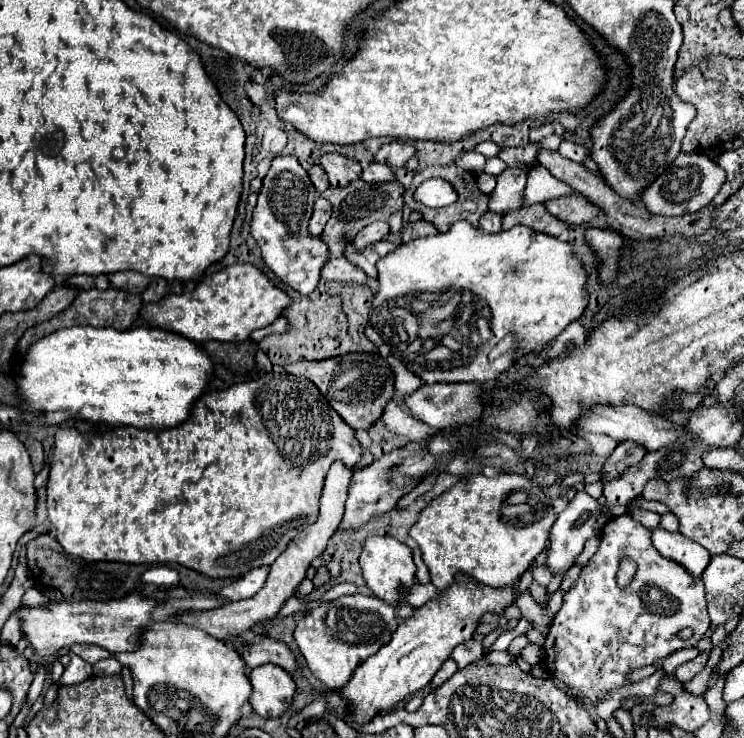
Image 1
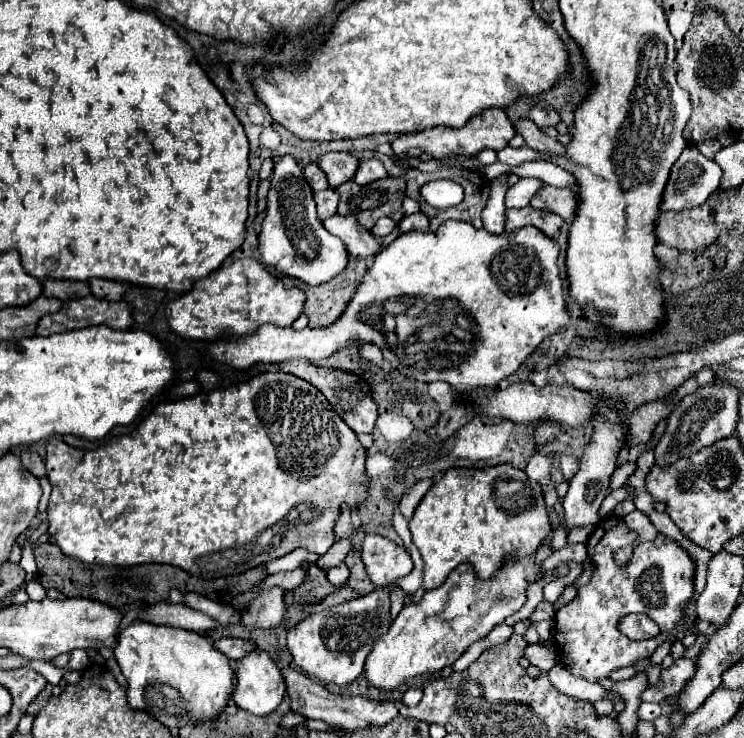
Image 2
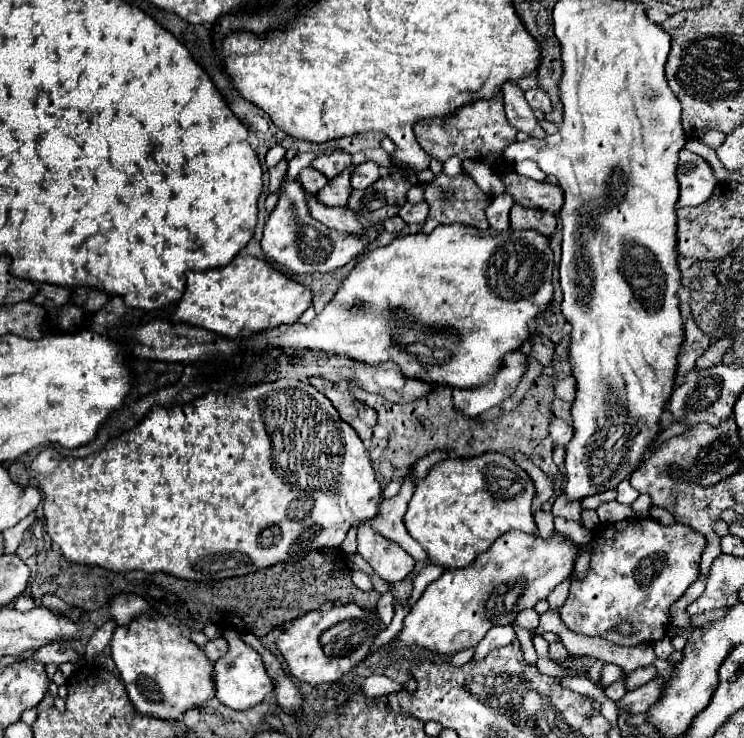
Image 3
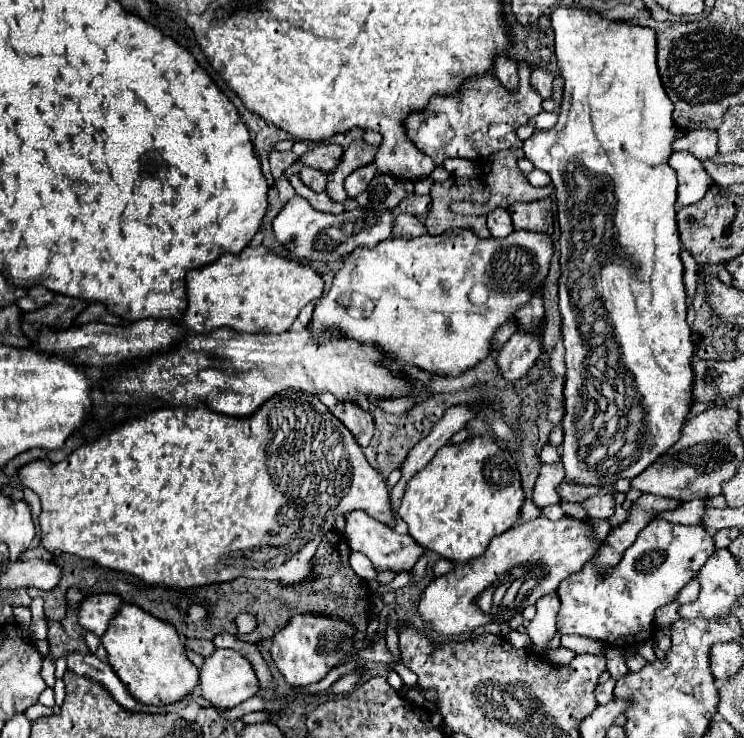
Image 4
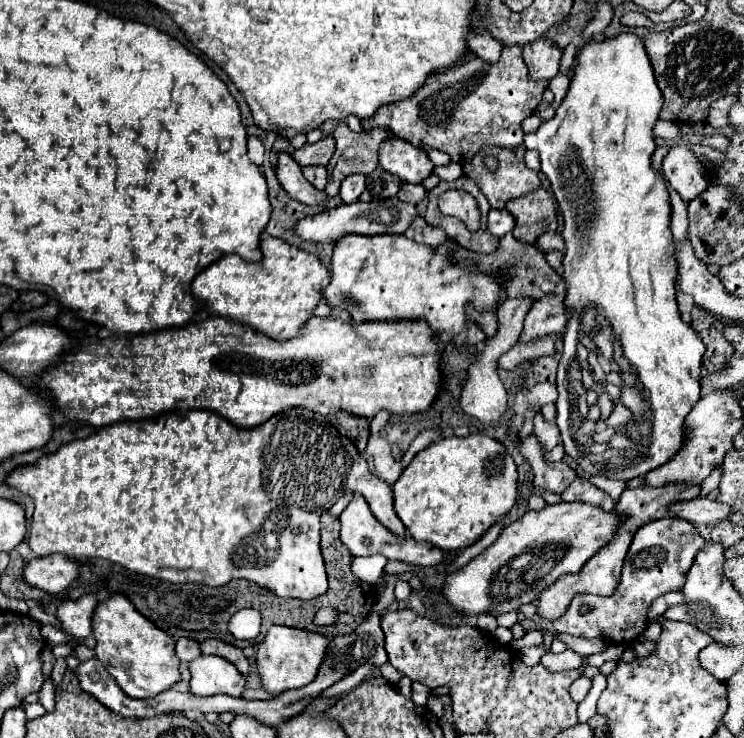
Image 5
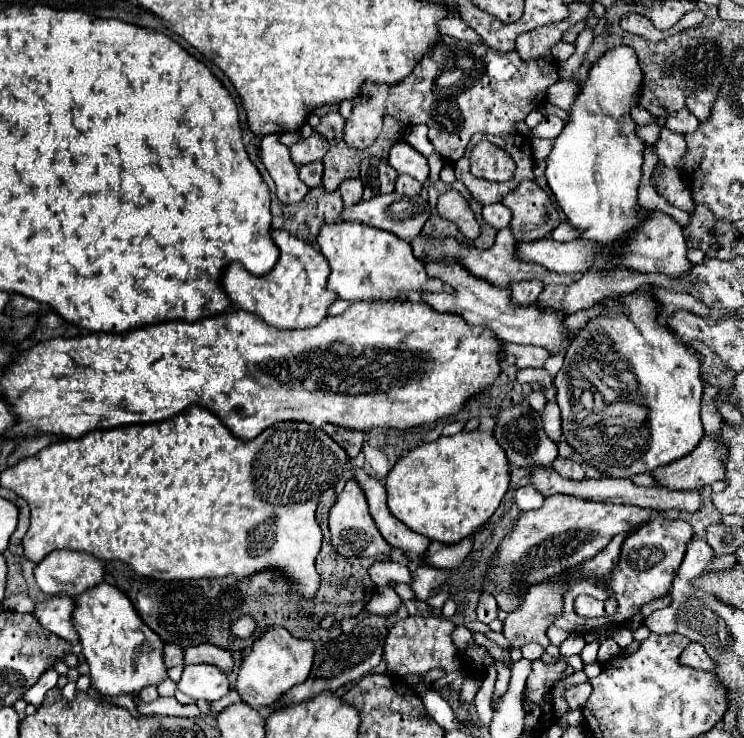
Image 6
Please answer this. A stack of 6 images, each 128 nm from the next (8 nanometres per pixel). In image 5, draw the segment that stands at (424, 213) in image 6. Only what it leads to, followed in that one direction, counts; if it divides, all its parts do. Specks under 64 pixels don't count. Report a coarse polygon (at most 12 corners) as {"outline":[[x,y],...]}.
{"outline":[[398,198],[302,216],[298,238],[336,244],[348,234],[402,234],[418,216]]}

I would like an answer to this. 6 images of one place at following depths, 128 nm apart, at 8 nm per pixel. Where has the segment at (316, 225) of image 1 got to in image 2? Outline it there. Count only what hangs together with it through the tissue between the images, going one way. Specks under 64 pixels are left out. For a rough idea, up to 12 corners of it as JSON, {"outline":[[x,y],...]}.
{"outline":[[332,188],[314,194],[320,222],[336,214],[338,194]]}

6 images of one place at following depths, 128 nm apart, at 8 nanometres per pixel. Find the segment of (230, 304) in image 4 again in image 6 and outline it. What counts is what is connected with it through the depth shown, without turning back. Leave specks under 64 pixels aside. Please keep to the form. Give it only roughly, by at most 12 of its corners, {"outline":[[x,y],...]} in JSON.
{"outline":[[272,230],[274,268],[222,272],[232,306],[274,328],[312,328],[336,294],[316,248]]}

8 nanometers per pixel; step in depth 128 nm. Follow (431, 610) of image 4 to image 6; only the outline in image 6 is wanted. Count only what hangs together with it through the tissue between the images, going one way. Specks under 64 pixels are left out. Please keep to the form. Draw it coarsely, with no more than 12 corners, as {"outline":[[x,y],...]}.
{"outline":[[548,496],[480,578],[518,594],[594,558],[652,510]]}

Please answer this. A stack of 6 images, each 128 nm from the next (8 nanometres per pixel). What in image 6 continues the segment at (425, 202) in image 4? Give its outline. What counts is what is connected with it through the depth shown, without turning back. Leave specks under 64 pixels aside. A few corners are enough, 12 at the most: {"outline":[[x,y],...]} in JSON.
{"outline":[[402,174],[396,180],[396,192],[416,196],[422,184]]}

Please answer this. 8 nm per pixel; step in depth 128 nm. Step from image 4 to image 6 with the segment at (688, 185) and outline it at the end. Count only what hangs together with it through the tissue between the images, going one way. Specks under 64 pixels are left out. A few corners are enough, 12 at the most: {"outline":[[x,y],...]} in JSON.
{"outline":[[662,128],[656,144],[658,158],[682,172],[686,140]]}

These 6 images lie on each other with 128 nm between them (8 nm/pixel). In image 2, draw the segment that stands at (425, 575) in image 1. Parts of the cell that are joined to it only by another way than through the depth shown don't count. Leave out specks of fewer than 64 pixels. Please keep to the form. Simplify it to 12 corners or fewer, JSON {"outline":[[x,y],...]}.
{"outline":[[422,479],[403,494],[399,510],[408,521],[431,485]]}

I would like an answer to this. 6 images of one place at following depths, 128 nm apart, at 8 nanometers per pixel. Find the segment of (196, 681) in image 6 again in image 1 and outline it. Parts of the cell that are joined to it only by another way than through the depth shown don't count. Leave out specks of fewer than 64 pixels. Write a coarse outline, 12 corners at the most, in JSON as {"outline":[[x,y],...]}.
{"outline":[[276,664],[250,672],[250,704],[262,718],[290,706],[296,682]]}

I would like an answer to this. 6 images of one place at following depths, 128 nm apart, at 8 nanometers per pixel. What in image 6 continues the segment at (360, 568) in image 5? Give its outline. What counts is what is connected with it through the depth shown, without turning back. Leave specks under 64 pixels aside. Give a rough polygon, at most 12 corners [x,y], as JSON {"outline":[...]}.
{"outline":[[374,562],[368,576],[376,586],[410,582],[408,566]]}

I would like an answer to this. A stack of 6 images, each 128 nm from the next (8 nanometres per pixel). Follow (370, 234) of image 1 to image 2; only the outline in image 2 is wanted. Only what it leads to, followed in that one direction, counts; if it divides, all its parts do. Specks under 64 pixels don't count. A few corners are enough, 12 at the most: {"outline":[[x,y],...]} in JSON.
{"outline":[[380,218],[372,228],[372,236],[388,236],[396,224],[390,218]]}

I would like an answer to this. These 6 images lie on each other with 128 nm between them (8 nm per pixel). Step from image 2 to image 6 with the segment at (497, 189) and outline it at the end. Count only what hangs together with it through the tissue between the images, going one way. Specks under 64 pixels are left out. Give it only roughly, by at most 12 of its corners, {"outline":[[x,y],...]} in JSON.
{"outline":[[504,204],[484,206],[486,224],[496,230],[510,226],[512,212]]}

